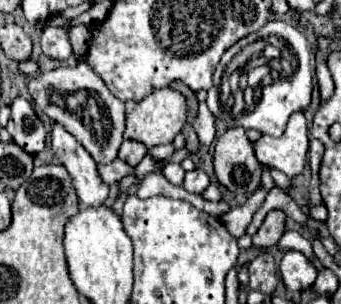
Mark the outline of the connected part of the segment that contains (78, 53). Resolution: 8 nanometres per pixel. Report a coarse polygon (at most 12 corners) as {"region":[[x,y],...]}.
{"region":[[74,26],[68,38],[76,60],[80,60],[88,48],[88,26]]}

